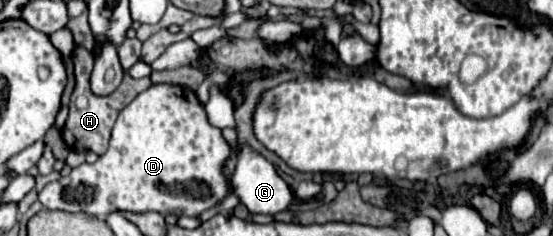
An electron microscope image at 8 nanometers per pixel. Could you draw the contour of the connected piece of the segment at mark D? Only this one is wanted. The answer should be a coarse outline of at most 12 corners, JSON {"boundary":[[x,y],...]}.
{"boundary":[[151,85],[47,209],[199,217],[231,147],[195,91]]}

